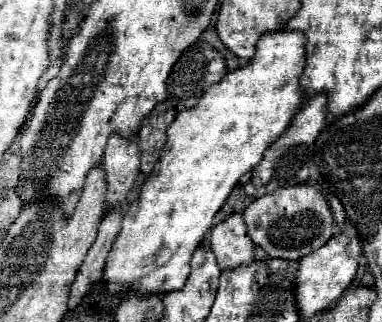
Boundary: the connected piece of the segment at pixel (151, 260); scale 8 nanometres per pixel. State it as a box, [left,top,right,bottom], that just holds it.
[102,30,306,296]

